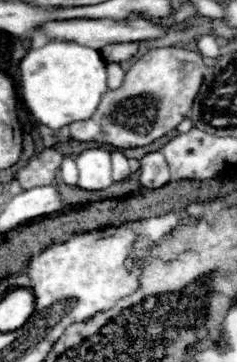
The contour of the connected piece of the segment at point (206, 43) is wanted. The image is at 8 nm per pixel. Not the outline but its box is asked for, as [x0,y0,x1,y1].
[198,36,220,58]

